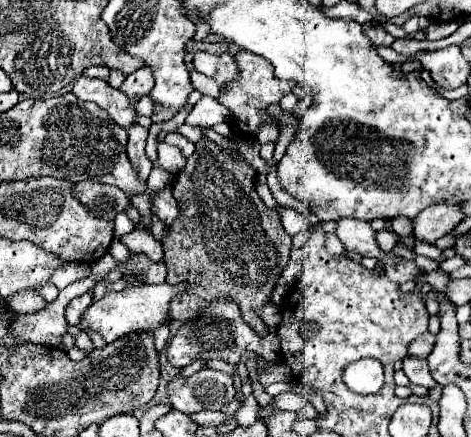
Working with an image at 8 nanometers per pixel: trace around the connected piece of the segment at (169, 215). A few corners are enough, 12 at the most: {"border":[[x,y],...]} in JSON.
{"border":[[170,187],[152,199],[152,211],[164,225],[180,215]]}

